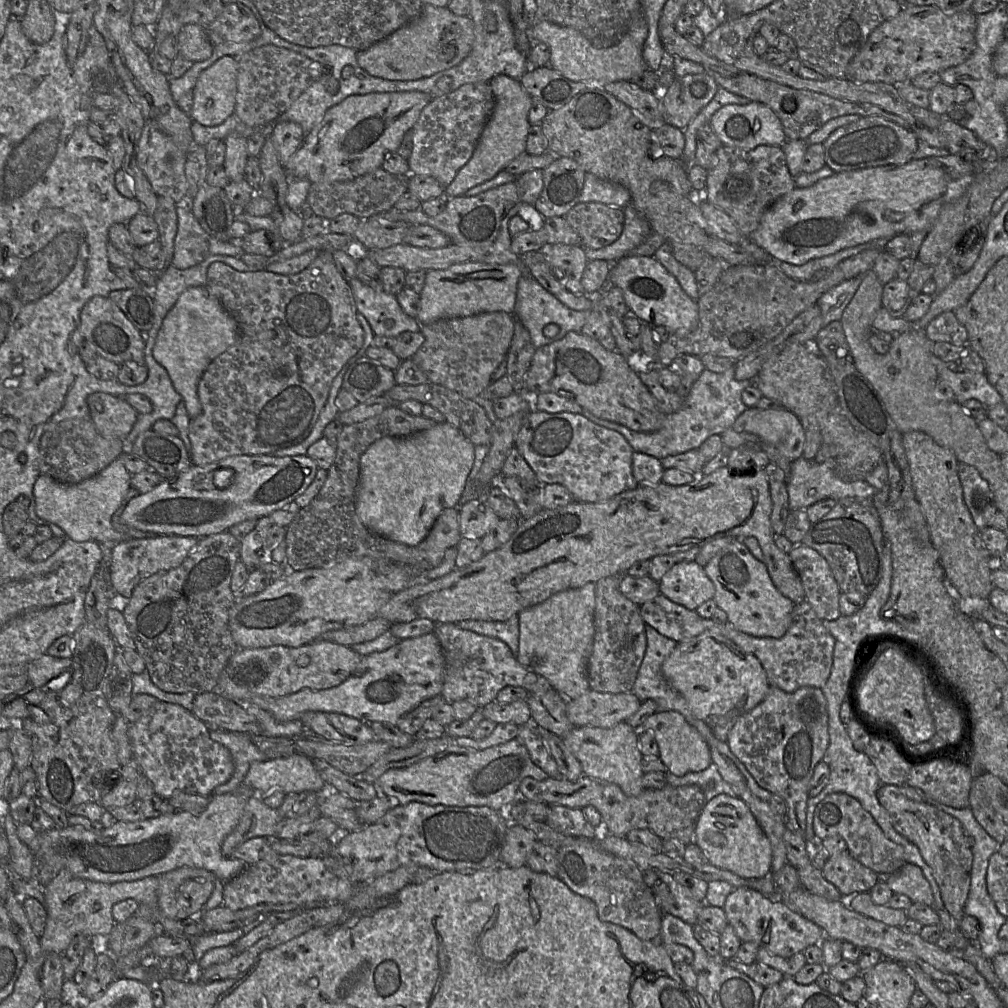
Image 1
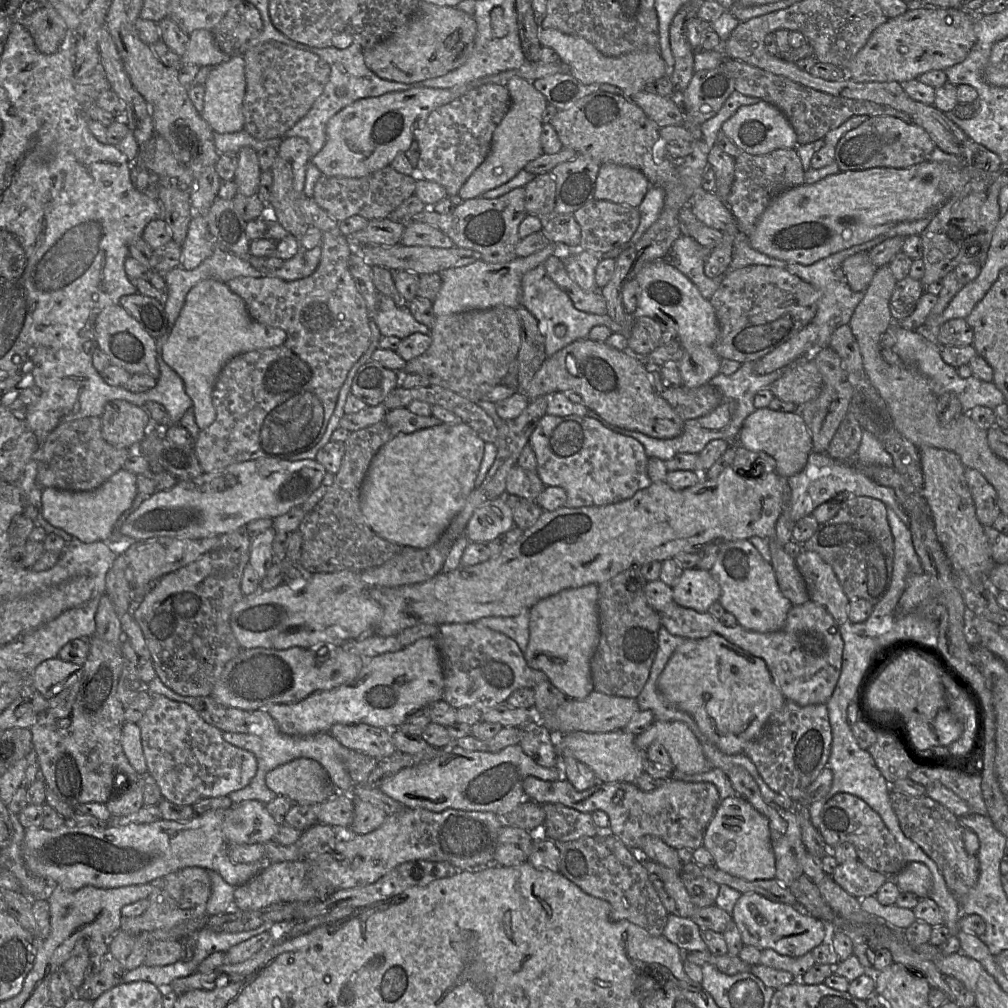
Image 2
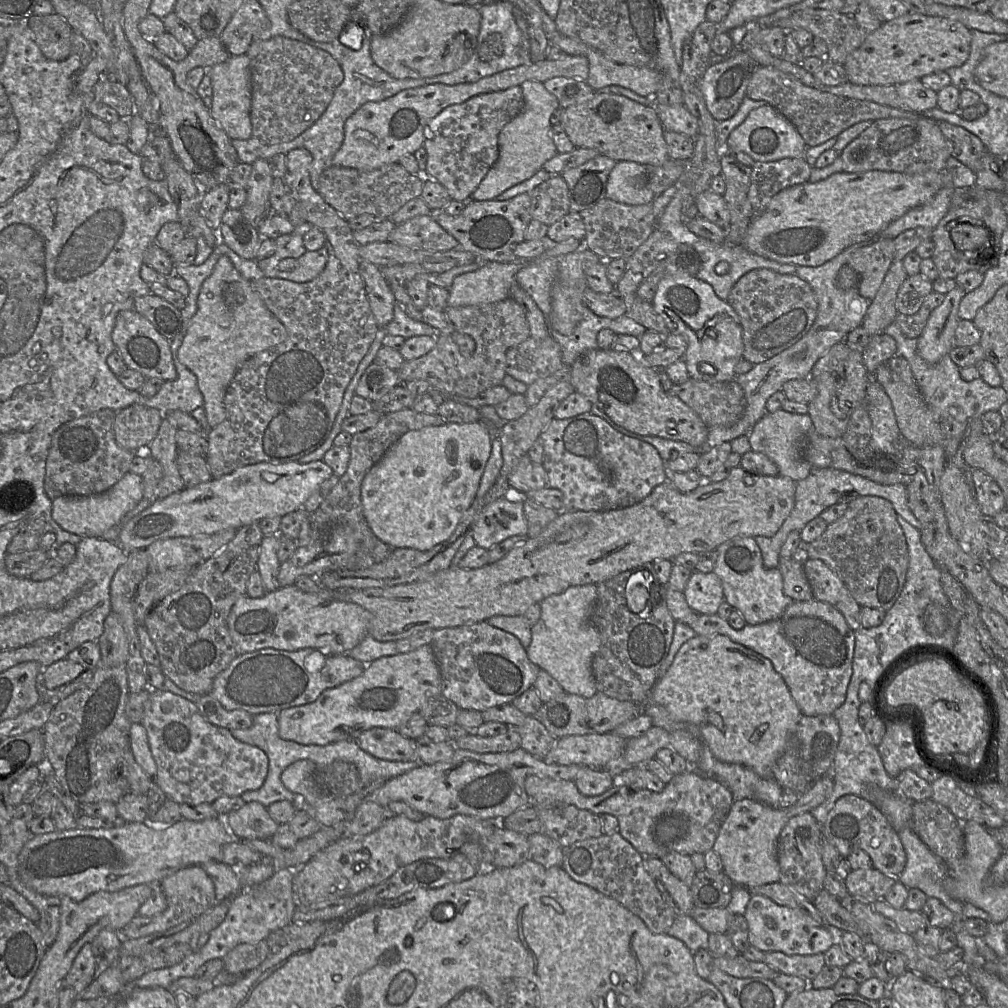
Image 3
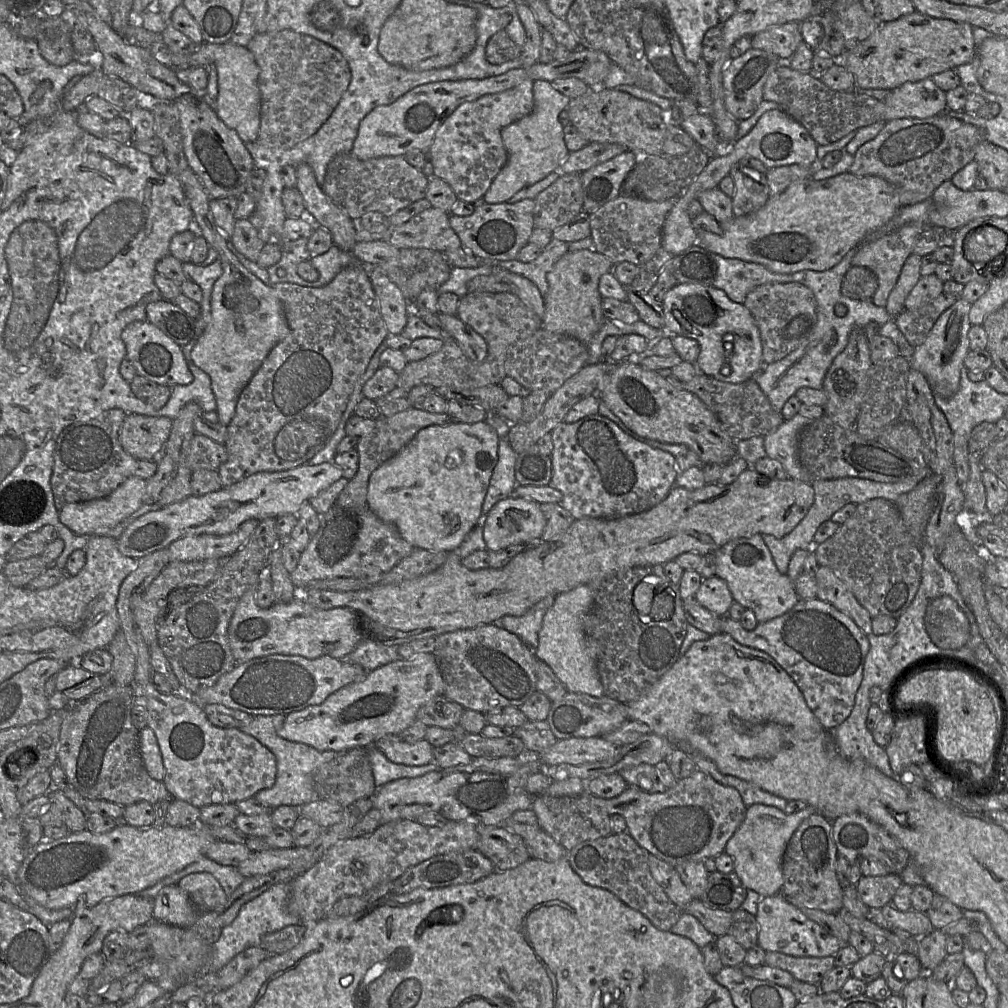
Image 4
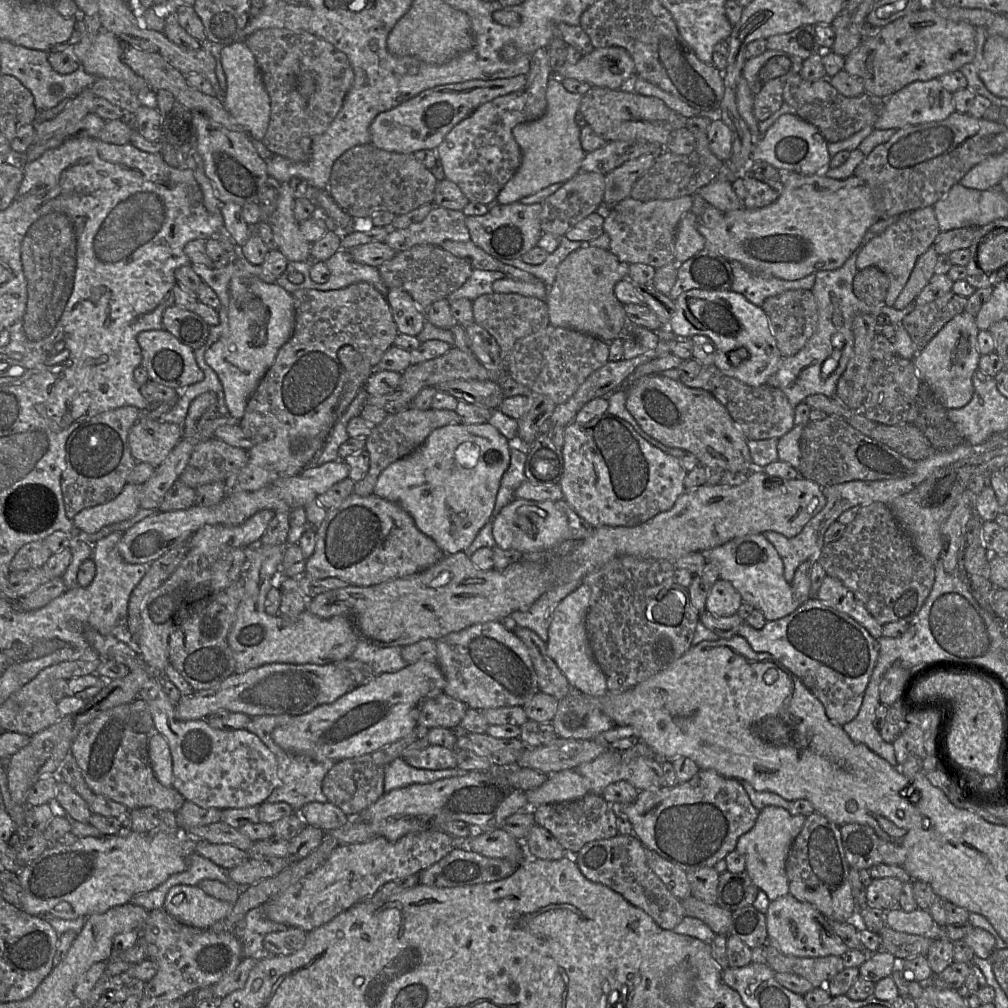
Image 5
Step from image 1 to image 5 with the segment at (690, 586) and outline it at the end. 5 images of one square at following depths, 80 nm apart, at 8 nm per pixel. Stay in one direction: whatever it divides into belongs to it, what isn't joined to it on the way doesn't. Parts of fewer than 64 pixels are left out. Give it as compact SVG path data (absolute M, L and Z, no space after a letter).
M720 578L711 585L706 610L713 615L732 616L737 613L742 603L742 597L733 585Z

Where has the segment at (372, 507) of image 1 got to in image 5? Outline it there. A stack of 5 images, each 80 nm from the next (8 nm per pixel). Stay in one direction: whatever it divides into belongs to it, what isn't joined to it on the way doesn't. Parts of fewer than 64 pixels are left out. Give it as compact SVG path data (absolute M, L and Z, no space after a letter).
M488 422L457 424L435 429L411 454L397 460L379 475L373 494L400 505L413 518L416 527L435 541L446 554L464 551L492 517L500 481L510 464L508 440Z

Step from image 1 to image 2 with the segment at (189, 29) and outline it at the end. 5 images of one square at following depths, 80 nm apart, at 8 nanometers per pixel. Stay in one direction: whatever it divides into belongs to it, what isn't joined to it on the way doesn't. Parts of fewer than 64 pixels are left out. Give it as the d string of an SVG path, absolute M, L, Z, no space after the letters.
M198 29L189 34L189 43L181 56L181 65L217 66L228 58L217 44L211 31Z

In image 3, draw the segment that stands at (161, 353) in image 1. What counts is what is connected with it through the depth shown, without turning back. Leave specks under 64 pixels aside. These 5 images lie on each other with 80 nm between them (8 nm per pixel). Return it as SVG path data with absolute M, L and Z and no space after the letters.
M221 255L212 274L200 288L197 311L188 322L177 351L179 362L197 378L199 390L203 395L208 430L225 419L225 393L242 364L286 338L286 328L266 307L260 295L252 288L251 281L238 272L229 257Z

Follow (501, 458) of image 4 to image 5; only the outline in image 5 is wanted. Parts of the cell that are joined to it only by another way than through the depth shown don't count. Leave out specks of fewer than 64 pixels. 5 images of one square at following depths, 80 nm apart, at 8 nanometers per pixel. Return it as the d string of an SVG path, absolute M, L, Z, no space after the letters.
M510 449L510 464L501 478L492 517L495 517L505 505L514 499L515 490L526 481L525 460L525 452Z

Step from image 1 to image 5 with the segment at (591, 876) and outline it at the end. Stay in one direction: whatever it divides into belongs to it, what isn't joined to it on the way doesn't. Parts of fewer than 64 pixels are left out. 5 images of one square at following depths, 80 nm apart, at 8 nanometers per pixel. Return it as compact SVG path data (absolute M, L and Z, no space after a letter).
M618 834L612 838L588 842L573 854L573 858L588 880L603 884L621 894L629 903L651 916L662 929L674 929L686 916L681 901L649 867L646 848L634 834Z

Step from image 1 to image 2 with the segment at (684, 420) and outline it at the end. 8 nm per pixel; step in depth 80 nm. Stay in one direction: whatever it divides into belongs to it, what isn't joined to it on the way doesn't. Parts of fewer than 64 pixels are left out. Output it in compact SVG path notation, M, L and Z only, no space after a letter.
M745 362L733 374L724 375L722 373L714 376L708 383L715 387L721 395L720 404L709 414L686 420L682 433L672 439L660 439L645 435L643 433L627 430L621 427L615 427L609 422L598 416L598 420L610 430L638 440L645 448L648 457L655 457L664 462L672 459L679 453L697 453L699 454L705 446L715 439L724 439L739 445L738 435L741 431L745 419L756 410L754 405L755 395L762 389L767 389L784 372L784 369L777 369L767 374L757 374L754 371L754 362Z

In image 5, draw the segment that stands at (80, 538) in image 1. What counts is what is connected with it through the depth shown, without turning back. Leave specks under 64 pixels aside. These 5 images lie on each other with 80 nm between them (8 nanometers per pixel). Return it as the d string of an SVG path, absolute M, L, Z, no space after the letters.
M127 483L113 500L77 513L72 519L74 526L84 533L93 534L106 526L134 517L141 509L141 489L142 485Z

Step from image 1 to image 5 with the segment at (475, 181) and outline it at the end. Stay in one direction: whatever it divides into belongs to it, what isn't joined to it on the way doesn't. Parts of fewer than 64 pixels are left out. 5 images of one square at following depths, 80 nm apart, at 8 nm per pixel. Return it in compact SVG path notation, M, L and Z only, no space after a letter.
M556 77L549 80L546 90L547 108L545 114L536 121L515 126L513 137L522 152L522 163L515 175L505 184L499 192L495 204L507 205L517 202L521 198L530 196L540 190L555 184L564 183L580 172L581 163L586 155L580 142L580 116L579 106L582 96L568 92Z

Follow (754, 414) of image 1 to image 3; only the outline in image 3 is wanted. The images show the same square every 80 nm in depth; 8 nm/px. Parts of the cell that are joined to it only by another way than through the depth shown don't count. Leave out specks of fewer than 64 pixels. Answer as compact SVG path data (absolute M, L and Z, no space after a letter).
M779 409L767 412L747 436L752 451L765 454L779 468L779 475L797 482L805 479L812 471L812 466L803 456L803 444L813 430L813 423L808 414L793 414Z

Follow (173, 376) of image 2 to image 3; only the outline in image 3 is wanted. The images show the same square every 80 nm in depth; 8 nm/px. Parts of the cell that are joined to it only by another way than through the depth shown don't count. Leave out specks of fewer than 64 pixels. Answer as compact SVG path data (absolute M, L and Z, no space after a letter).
M177 356L173 358L173 361L177 378L165 381L153 397L143 396L141 403L161 413L174 410L190 413L195 409L203 408L203 395L199 390L196 376L179 362Z

